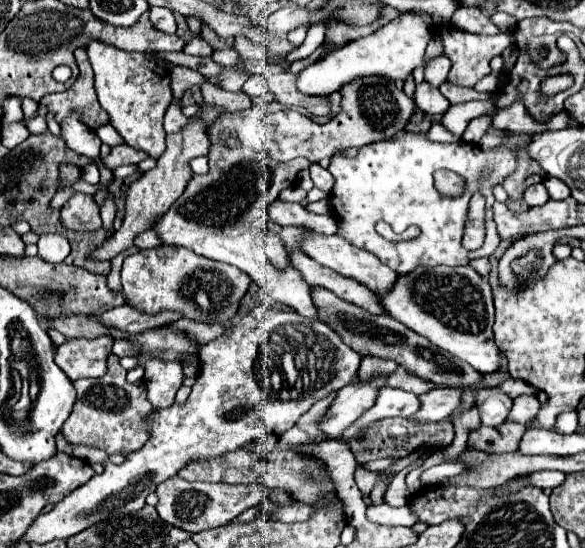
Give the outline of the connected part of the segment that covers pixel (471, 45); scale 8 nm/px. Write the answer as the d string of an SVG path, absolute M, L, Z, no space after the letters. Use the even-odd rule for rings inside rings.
M441 23L441 33L437 31L437 35L441 35L441 43L443 43L443 55L447 55L451 59L451 71L449 71L449 83L453 85L461 85L461 87L473 87L479 79L483 79L485 75L491 73L489 61L497 55L501 55L509 45L511 45L511 37L509 33L497 33L497 35L473 35L467 33L463 29L453 27L451 23Z

